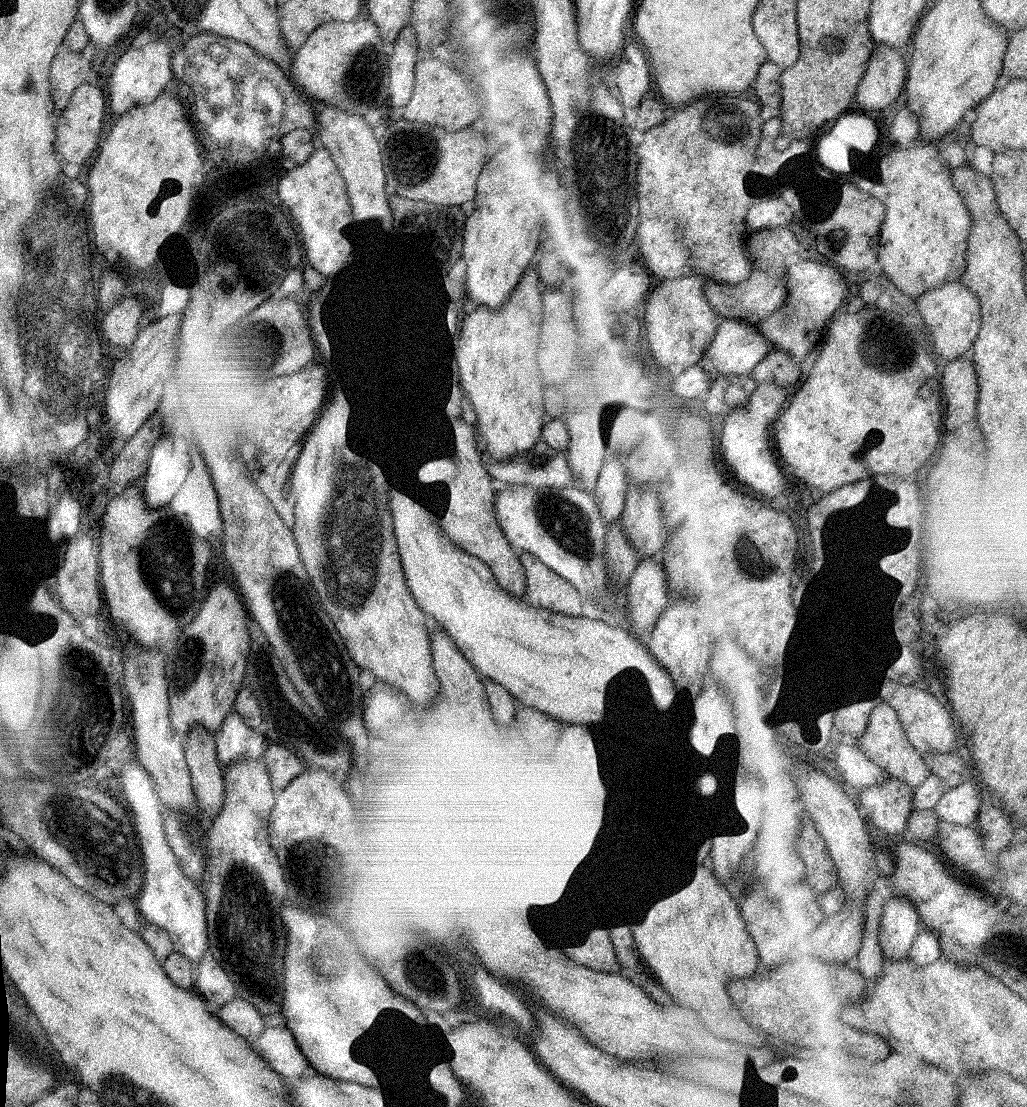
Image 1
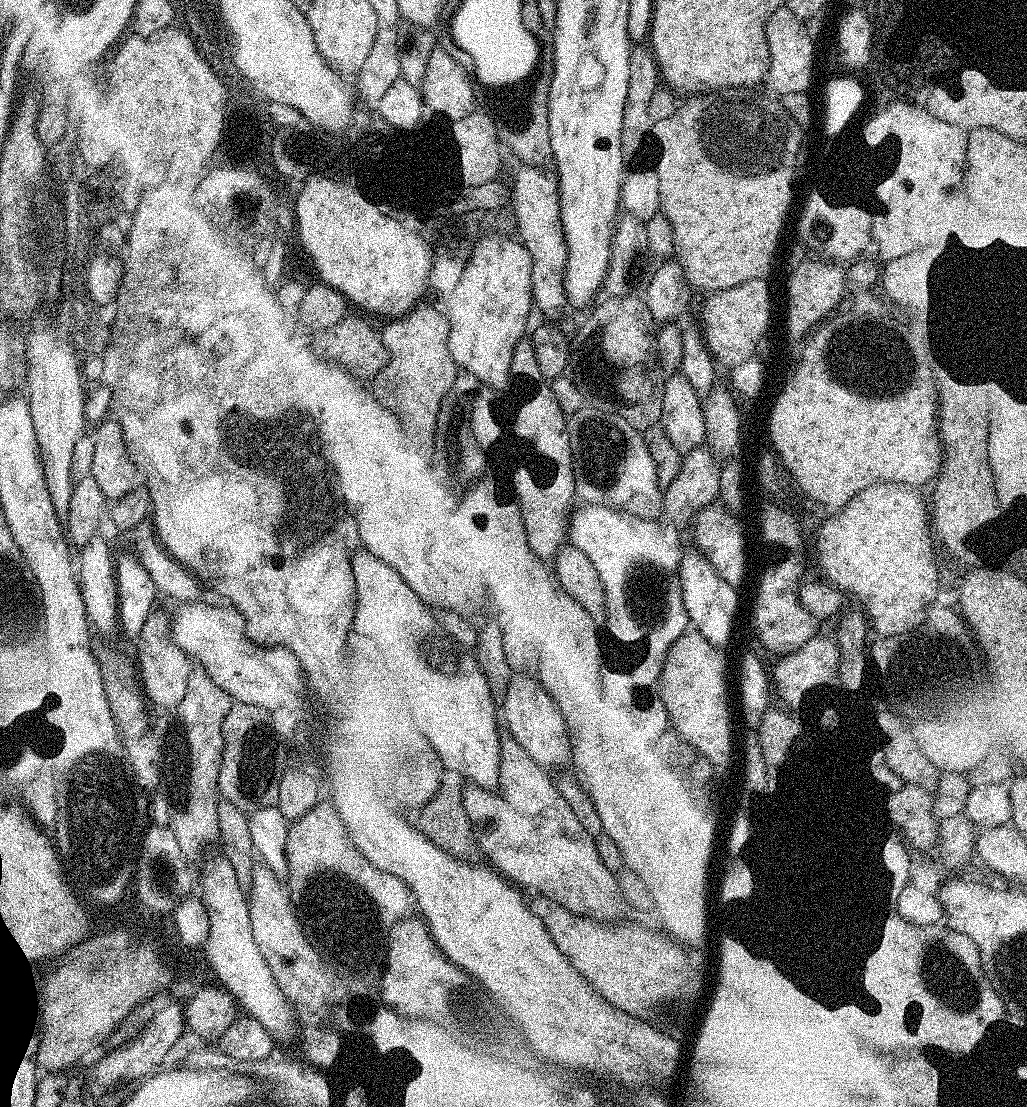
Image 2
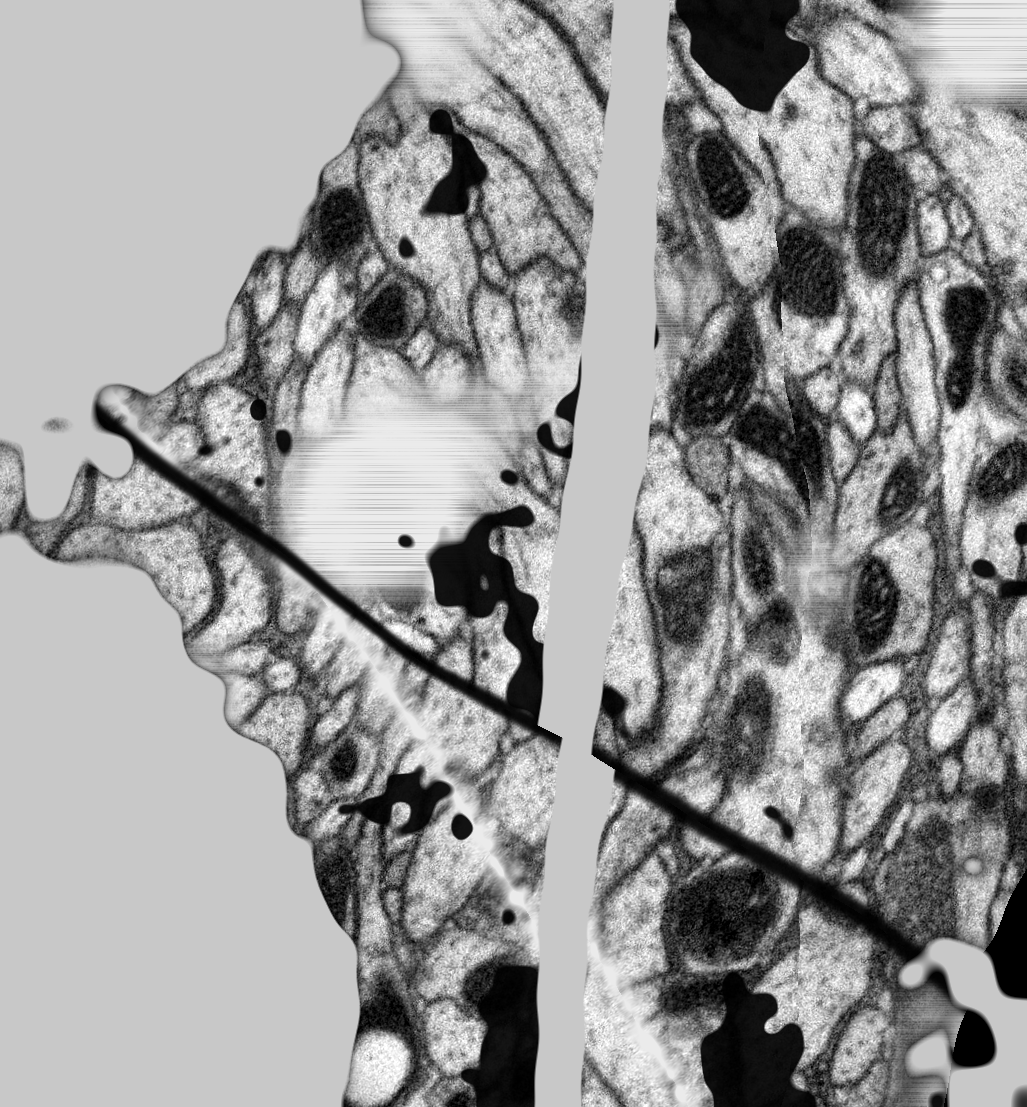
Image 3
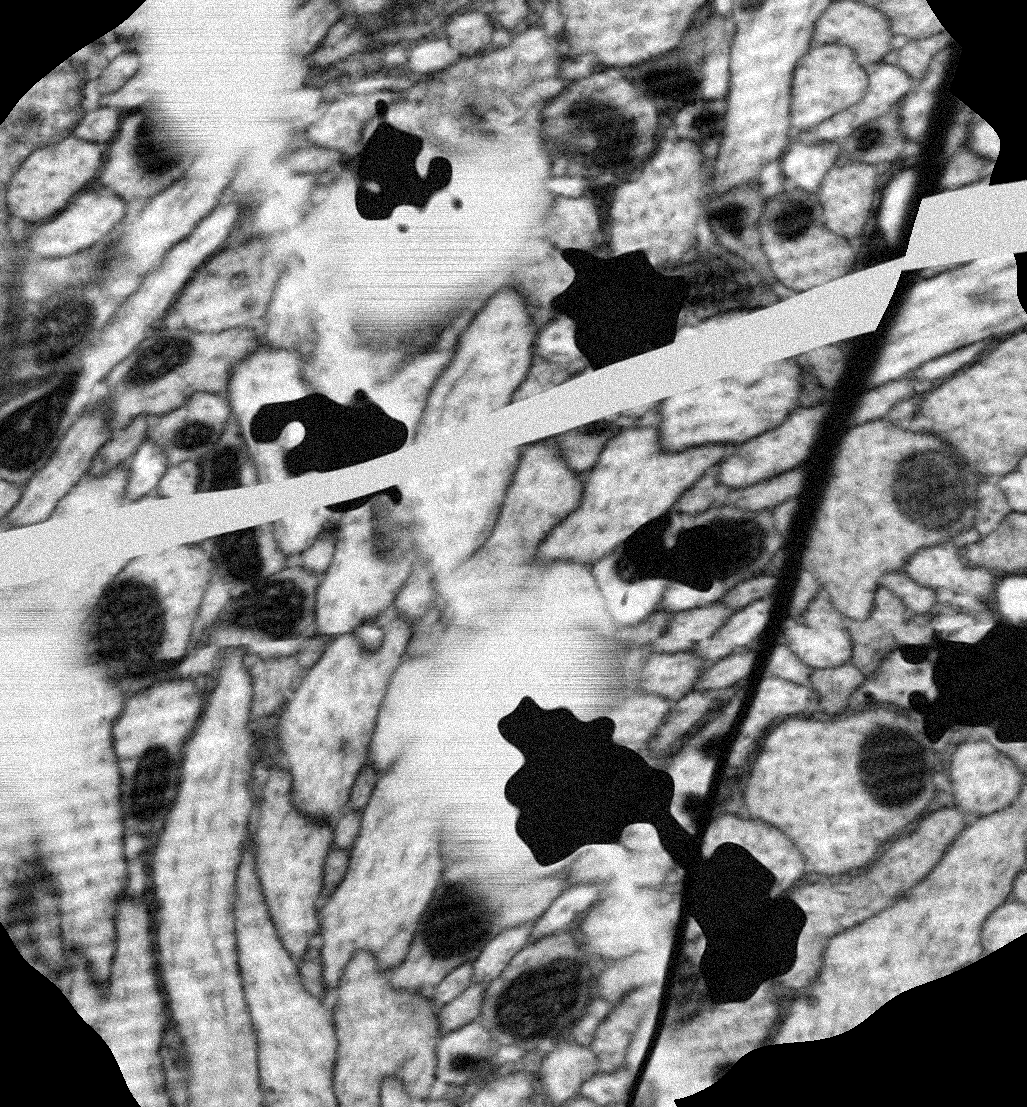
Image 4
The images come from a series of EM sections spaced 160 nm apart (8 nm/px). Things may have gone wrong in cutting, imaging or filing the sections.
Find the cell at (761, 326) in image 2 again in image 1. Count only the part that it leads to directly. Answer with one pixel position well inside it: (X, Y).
(680, 324)

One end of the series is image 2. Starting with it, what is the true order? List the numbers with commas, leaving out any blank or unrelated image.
2, 4, 3, 1

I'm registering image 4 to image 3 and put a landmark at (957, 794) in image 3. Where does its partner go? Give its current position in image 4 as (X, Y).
(317, 50)

